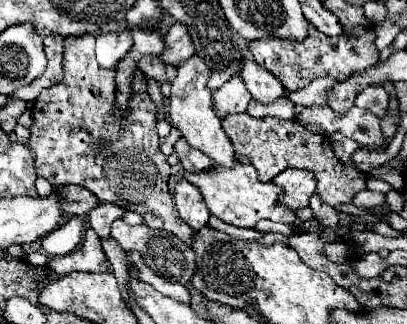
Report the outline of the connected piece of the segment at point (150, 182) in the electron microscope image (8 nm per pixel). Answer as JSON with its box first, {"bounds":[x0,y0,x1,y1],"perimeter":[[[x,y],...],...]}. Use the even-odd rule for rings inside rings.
{"bounds":[28,33,194,245],"perimeter":[[[86,33],[82,37],[64,37],[64,59],[62,59],[62,81],[54,83],[52,87],[44,89],[38,99],[34,101],[34,123],[30,127],[30,141],[28,143],[34,151],[36,161],[36,175],[44,177],[52,185],[82,185],[100,203],[114,203],[122,209],[134,211],[142,215],[144,225],[150,229],[164,229],[180,237],[186,245],[190,245],[194,231],[180,219],[174,207],[174,199],[168,193],[168,177],[170,165],[166,155],[158,147],[158,133],[156,133],[156,105],[146,91],[146,81],[142,73],[134,73],[130,101],[126,113],[116,113],[116,67],[104,69],[98,65],[94,55],[94,35]],[[98,141],[106,145],[98,149]]]}

